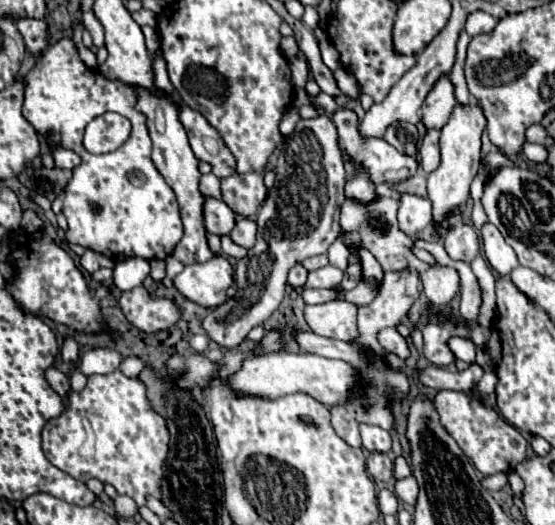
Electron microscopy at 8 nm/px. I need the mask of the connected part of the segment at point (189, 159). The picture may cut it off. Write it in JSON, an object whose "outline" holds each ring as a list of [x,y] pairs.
{"outline":[[[137,88],[137,92],[139,92],[137,110],[147,116],[149,134],[151,134],[151,140],[153,140],[153,164],[157,166],[157,170],[161,172],[165,182],[175,192],[179,208],[181,208],[181,220],[183,220],[183,226],[185,226],[185,234],[183,234],[181,242],[177,244],[177,248],[173,250],[171,256],[177,258],[183,264],[207,262],[215,254],[211,252],[211,248],[207,244],[207,228],[205,228],[205,216],[203,216],[205,196],[199,190],[199,180],[201,180],[199,160],[197,160],[197,156],[193,156],[185,128],[177,120],[177,108],[173,108],[173,102],[151,96],[149,92],[145,92],[145,88]]]}

